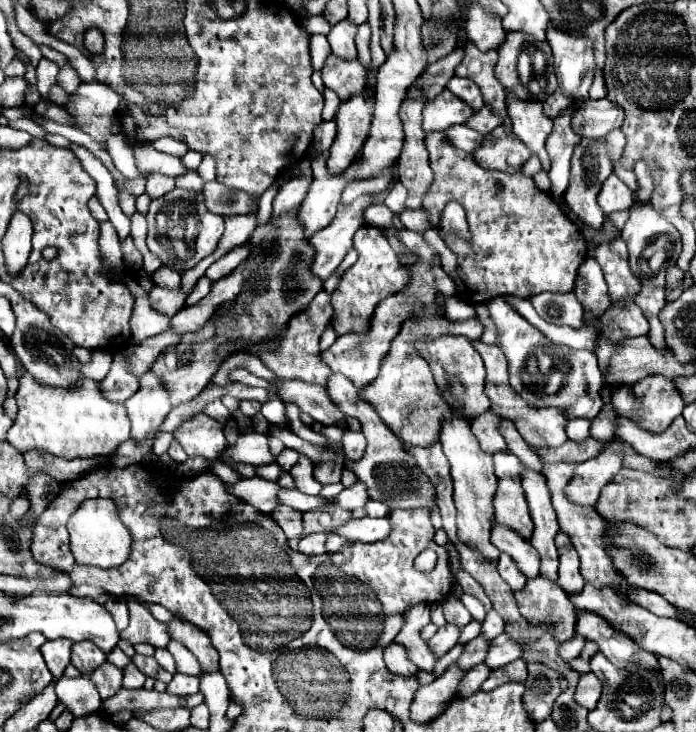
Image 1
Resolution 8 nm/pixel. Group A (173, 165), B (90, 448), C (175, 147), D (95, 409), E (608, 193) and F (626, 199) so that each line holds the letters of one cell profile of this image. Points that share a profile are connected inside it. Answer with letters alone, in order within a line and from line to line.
A
B D
C
E F

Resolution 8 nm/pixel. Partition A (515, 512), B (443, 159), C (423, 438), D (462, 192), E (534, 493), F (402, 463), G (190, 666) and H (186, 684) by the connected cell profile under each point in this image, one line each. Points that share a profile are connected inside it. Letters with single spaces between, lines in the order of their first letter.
A
B D
C
E
F
G
H

